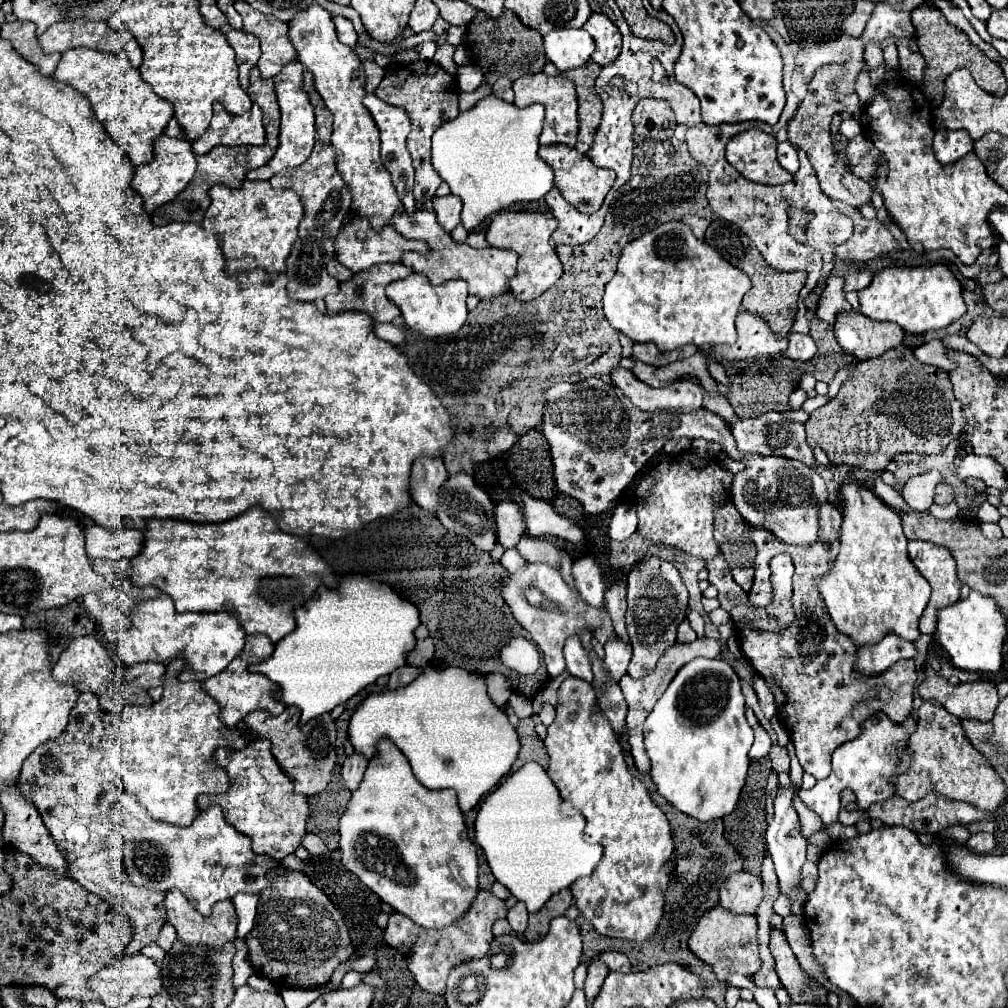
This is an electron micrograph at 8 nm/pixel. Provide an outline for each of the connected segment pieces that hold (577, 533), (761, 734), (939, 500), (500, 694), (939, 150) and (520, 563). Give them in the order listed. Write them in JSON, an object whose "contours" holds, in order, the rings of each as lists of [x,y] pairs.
{"contours":[[[[522,494],[522,510],[524,510],[524,522],[526,522],[526,530],[530,536],[558,536],[564,538],[572,544],[584,542],[584,530],[578,528],[572,520],[560,516],[554,512],[554,508],[550,506],[550,502],[544,500],[536,500],[528,494]]],[[[746,708],[746,718],[748,718],[748,724],[750,724],[752,730],[754,730],[754,744],[752,744],[752,748],[750,748],[750,758],[752,758],[752,760],[764,758],[764,756],[768,754],[770,746],[772,746],[770,736],[768,736],[768,732],[760,726],[760,722],[758,722],[758,718],[754,716],[752,708]]],[[[938,484],[936,486],[936,496],[934,502],[936,504],[950,504],[954,500],[954,490],[948,484]]],[[[488,674],[486,676],[486,686],[488,686],[488,696],[492,698],[492,702],[496,706],[504,708],[510,694],[512,694],[512,686],[510,686],[508,678],[504,674]]],[[[938,130],[934,136],[934,154],[940,164],[954,164],[972,152],[972,140],[964,130]]],[[[512,548],[512,550],[506,550],[506,552],[504,552],[500,564],[502,564],[510,574],[516,574],[518,570],[522,570],[522,568],[526,566],[526,560],[518,554],[516,548]]]]}

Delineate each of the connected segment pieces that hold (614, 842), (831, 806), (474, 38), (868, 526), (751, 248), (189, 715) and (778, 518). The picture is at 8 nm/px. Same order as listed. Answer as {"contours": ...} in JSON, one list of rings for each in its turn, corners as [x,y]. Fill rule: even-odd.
{"contours":[[[[574,676],[566,678],[558,690],[556,720],[548,726],[548,736],[544,740],[550,756],[548,776],[562,796],[564,810],[568,814],[582,814],[586,818],[586,840],[598,840],[604,848],[604,856],[598,868],[592,872],[592,876],[576,880],[576,884],[572,884],[572,894],[580,914],[590,920],[600,934],[644,942],[654,936],[664,914],[664,888],[670,884],[670,876],[664,872],[664,864],[674,852],[674,840],[666,814],[652,802],[646,786],[632,776],[624,762],[616,732],[602,716],[602,712],[592,712],[592,704],[596,704],[592,684],[580,682]]],[[[876,712],[868,718],[862,726],[862,734],[850,742],[844,742],[834,750],[832,756],[832,772],[828,778],[816,782],[814,788],[798,792],[800,800],[820,816],[824,826],[838,822],[838,808],[840,808],[840,792],[850,788],[862,810],[872,806],[874,802],[882,802],[892,798],[894,788],[890,784],[890,776],[908,770],[908,754],[906,754],[906,732],[902,726],[896,726],[886,714]]],[[[504,10],[504,16],[500,20],[488,20],[484,12],[478,12],[466,26],[466,32],[466,44],[470,52],[474,52],[474,62],[484,72],[484,82],[490,86],[502,76],[508,76],[514,82],[524,74],[542,72],[546,64],[542,36],[538,32],[532,32],[532,28],[524,28],[524,24],[520,24],[520,18],[514,12]]],[[[862,484],[842,486],[842,536],[840,554],[832,572],[818,580],[818,592],[826,602],[830,618],[840,634],[848,636],[856,648],[878,644],[886,634],[896,634],[902,640],[916,642],[920,636],[918,618],[930,600],[930,584],[916,572],[906,552],[906,536],[902,532],[902,518],[896,510],[886,506],[872,490]]],[[[714,220],[708,226],[706,242],[712,248],[716,248],[730,264],[744,270],[748,274],[748,278],[752,280],[752,290],[748,292],[748,296],[744,296],[742,310],[752,312],[752,314],[760,316],[762,320],[766,320],[770,330],[774,334],[778,334],[780,338],[788,336],[788,332],[792,328],[792,322],[796,318],[798,292],[802,290],[802,286],[806,282],[804,272],[776,272],[774,268],[768,268],[766,260],[760,256],[758,248],[752,244],[752,240],[736,224],[730,224],[730,222],[724,222],[724,220]]],[[[170,672],[164,682],[164,694],[156,704],[152,704],[152,706],[128,704],[122,710],[120,718],[118,718],[118,714],[110,714],[110,712],[102,710],[98,698],[94,694],[80,694],[78,702],[72,710],[68,728],[62,732],[62,736],[40,744],[40,748],[36,748],[32,752],[32,756],[28,756],[28,760],[24,762],[18,784],[24,792],[24,796],[30,798],[36,804],[36,808],[40,810],[46,828],[54,836],[58,850],[64,854],[64,858],[68,862],[68,874],[88,892],[98,894],[100,898],[108,900],[114,908],[120,908],[128,916],[132,916],[134,938],[128,944],[126,954],[136,954],[146,944],[156,942],[158,932],[166,924],[164,892],[150,890],[150,888],[138,888],[138,886],[130,884],[130,878],[126,872],[126,856],[123,852],[126,834],[130,834],[130,828],[132,828],[128,824],[134,822],[134,814],[138,816],[138,810],[140,810],[142,812],[140,816],[149,816],[148,812],[150,812],[150,816],[154,820],[176,824],[182,828],[190,826],[192,820],[196,818],[196,796],[198,794],[228,790],[228,774],[224,768],[220,768],[216,764],[214,752],[220,746],[244,748],[252,740],[254,740],[252,734],[248,736],[248,732],[242,732],[240,728],[228,728],[220,720],[218,704],[204,692],[200,682],[180,682]],[[122,792],[136,794],[138,802],[142,806],[136,806],[136,808],[120,806],[120,822],[114,822],[114,818],[108,816],[108,808],[114,804],[114,800],[119,798]]],[[[750,456],[748,470],[734,476],[732,502],[752,528],[764,528],[778,540],[796,546],[818,542],[818,508],[828,502],[826,482],[818,472],[780,456]]]]}

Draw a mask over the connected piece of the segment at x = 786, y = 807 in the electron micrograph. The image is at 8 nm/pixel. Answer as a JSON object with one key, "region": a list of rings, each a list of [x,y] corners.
{"region":[[[790,782],[788,786],[778,786],[776,798],[774,798],[774,818],[768,824],[766,842],[768,842],[768,852],[770,852],[772,860],[774,860],[776,876],[778,876],[778,882],[780,882],[780,892],[790,898],[792,914],[802,916],[804,914],[804,904],[808,900],[808,894],[800,886],[800,880],[802,880],[802,872],[800,870],[802,870],[802,866],[806,862],[808,840],[800,832],[800,818],[798,818],[798,812],[794,810],[794,806],[792,806],[794,796],[796,796],[796,784]]]}

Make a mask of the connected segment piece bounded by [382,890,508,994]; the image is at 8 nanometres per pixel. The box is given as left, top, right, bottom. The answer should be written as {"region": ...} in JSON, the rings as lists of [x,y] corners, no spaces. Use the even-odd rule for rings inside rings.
{"region":[[[480,890],[480,896],[476,898],[474,908],[468,910],[468,916],[464,920],[458,920],[456,924],[442,928],[442,930],[426,930],[420,928],[416,922],[412,922],[408,916],[400,912],[392,912],[388,926],[382,934],[382,942],[390,948],[396,948],[398,952],[406,954],[406,962],[410,972],[414,974],[416,982],[422,990],[432,994],[446,994],[446,978],[450,970],[462,962],[482,958],[490,950],[490,942],[494,940],[492,924],[500,918],[506,918],[508,908],[504,900],[496,898],[492,892]]]}

